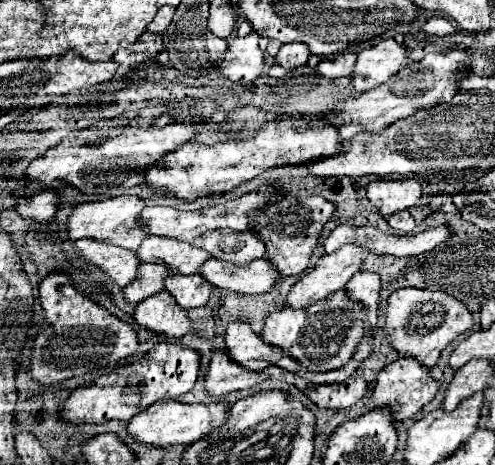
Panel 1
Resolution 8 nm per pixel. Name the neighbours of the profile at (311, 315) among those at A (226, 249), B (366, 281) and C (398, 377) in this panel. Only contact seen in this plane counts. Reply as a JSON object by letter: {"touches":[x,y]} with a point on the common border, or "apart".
{"A":"apart","B":{"touches":[355,302]},"C":"apart"}

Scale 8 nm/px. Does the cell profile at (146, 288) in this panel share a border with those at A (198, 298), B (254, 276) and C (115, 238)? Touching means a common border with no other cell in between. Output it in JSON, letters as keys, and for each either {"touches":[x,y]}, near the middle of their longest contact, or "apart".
{"A":{"touches":[164,280]},"B":"apart","C":"apart"}

